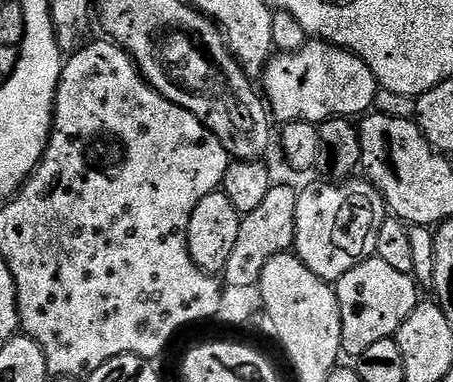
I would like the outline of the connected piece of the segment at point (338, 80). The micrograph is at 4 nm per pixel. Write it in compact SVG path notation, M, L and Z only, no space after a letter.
M318 39L308 40L307 45L295 53L276 52L263 70L261 89L270 116L279 123L318 123L330 117L355 119L374 106L375 96L380 91L373 71L369 71L367 64L356 53L338 49Z

